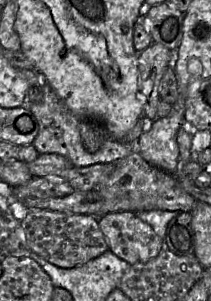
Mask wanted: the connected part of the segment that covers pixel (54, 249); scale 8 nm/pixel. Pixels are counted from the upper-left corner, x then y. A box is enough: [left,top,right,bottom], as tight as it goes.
[21,210,109,267]

